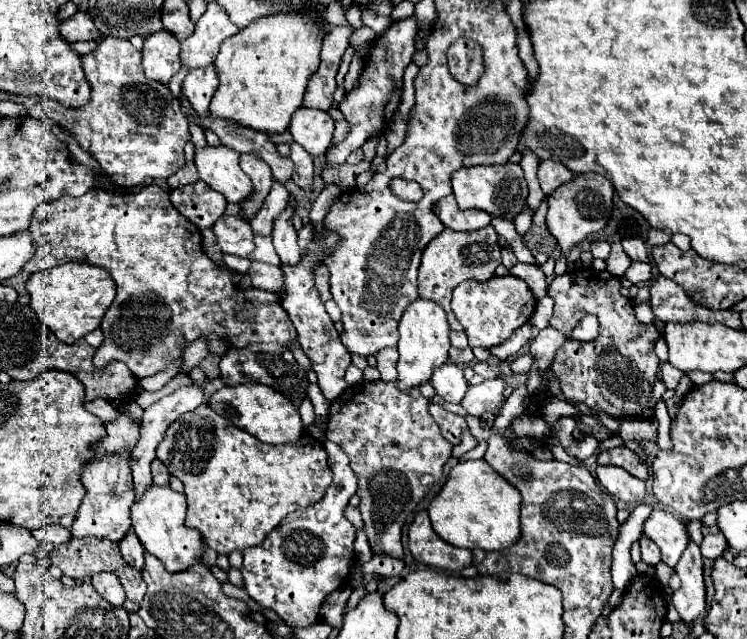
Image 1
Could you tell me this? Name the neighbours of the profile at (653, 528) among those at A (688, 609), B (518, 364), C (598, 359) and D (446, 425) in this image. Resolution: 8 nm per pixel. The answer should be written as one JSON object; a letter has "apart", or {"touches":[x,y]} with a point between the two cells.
{"A":{"touches":[681,553]},"B":"apart","C":"apart","D":"apart"}

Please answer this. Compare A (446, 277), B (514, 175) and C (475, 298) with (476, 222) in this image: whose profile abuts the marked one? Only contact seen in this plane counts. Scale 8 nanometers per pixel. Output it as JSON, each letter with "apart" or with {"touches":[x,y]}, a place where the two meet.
{"A":{"touches":[467,230]},"B":{"touches":[470,208]},"C":"apart"}

